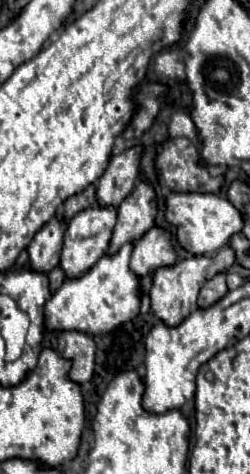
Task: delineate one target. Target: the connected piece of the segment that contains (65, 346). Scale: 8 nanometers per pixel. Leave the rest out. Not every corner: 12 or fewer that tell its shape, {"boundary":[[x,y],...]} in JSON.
{"boundary":[[59,332],[57,352],[73,362],[71,380],[91,380],[95,342],[85,332]]}

